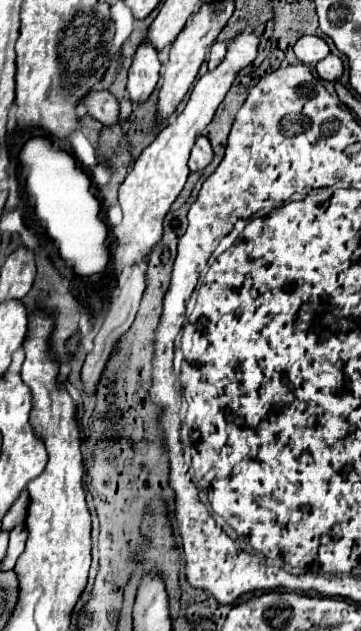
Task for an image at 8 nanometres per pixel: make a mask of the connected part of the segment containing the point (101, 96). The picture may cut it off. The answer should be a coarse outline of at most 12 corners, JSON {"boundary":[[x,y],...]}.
{"boundary":[[89,90],[81,114],[119,124],[119,104],[107,90]]}

